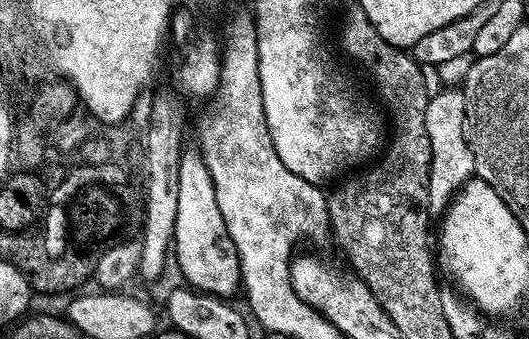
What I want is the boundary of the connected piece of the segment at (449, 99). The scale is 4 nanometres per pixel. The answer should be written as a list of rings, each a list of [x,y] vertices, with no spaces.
[[[445,87],[442,93],[434,92],[427,103],[427,152],[429,170],[432,172],[430,185],[430,203],[434,210],[444,210],[452,196],[474,176],[475,155],[469,146],[469,134],[465,127],[465,94],[460,88]]]

